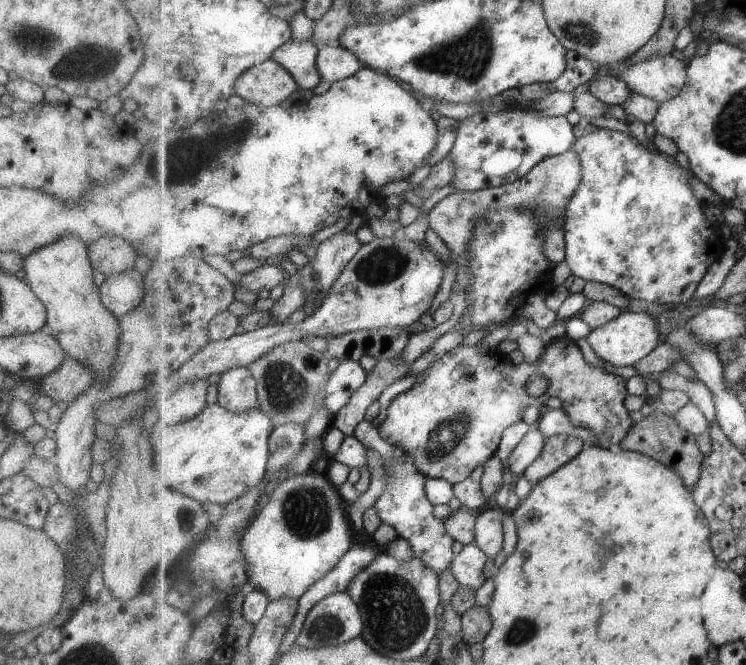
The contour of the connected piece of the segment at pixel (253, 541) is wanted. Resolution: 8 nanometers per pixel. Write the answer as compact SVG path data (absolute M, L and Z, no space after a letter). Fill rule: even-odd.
M309 470L285 480L271 495L271 502L252 520L241 540L243 554L249 560L249 589L263 590L270 601L293 598L299 602L305 592L309 592L309 588L313 588L341 562L358 537L353 530L346 504L340 490L331 484L325 473Z

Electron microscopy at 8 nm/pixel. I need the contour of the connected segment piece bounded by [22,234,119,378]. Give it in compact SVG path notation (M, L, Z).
M65 234L59 240L35 248L31 254L22 257L27 284L46 310L44 329L59 342L65 356L87 366L94 376L107 376L115 358L119 323L101 304L86 244L73 234Z

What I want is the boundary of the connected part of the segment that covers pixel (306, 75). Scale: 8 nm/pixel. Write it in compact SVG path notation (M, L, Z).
M290 39L273 53L272 58L296 77L301 89L309 90L315 88L323 79L317 68L320 49L312 40L295 42Z

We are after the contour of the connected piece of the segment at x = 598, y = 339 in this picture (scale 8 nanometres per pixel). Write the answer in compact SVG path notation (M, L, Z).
M644 311L641 313L622 312L617 318L613 318L611 322L593 329L587 335L588 344L597 356L605 362L613 364L613 366L633 366L661 344L659 326L657 326L657 320L653 318L653 315Z

